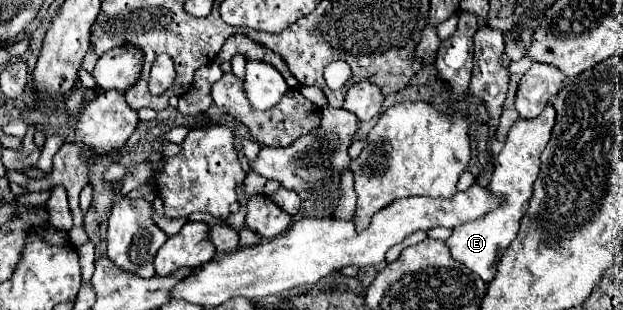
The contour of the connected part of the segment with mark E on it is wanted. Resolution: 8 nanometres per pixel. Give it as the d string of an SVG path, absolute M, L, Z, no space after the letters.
M551 103L543 109L543 113L539 117L517 119L515 121L515 125L507 133L507 139L505 139L505 145L503 145L501 153L493 159L495 173L493 173L493 179L489 183L489 189L495 195L503 195L503 203L495 211L491 211L491 213L487 213L487 215L483 215L475 221L467 221L467 223L455 227L453 235L447 239L447 245L451 249L453 259L467 265L485 283L489 283L495 277L497 263L499 263L503 251L517 237L519 221L521 221L521 217L525 215L525 211L529 207L529 199L531 199L531 193L533 193L533 183L539 175L539 165L541 165L539 155L541 155L541 151L545 149L545 145L549 141L553 125L555 125L555 109L553 109Z

